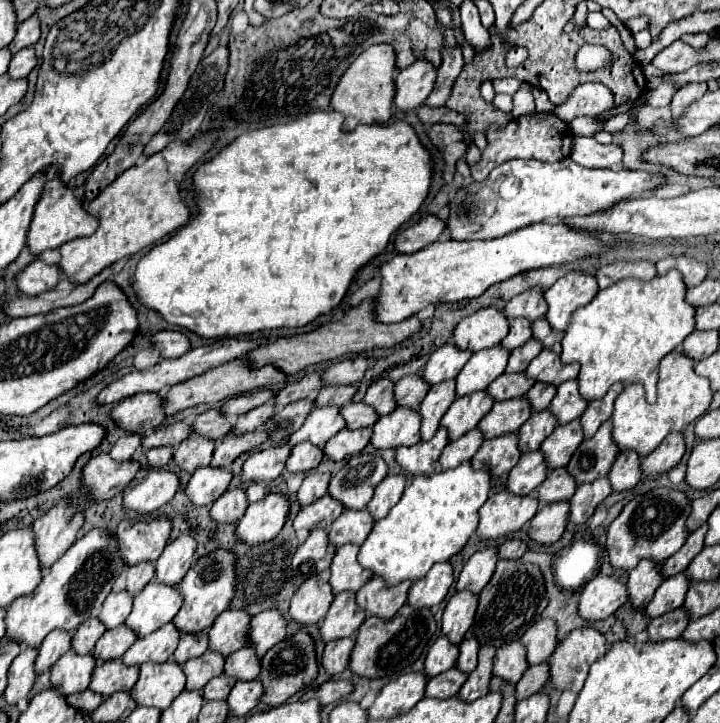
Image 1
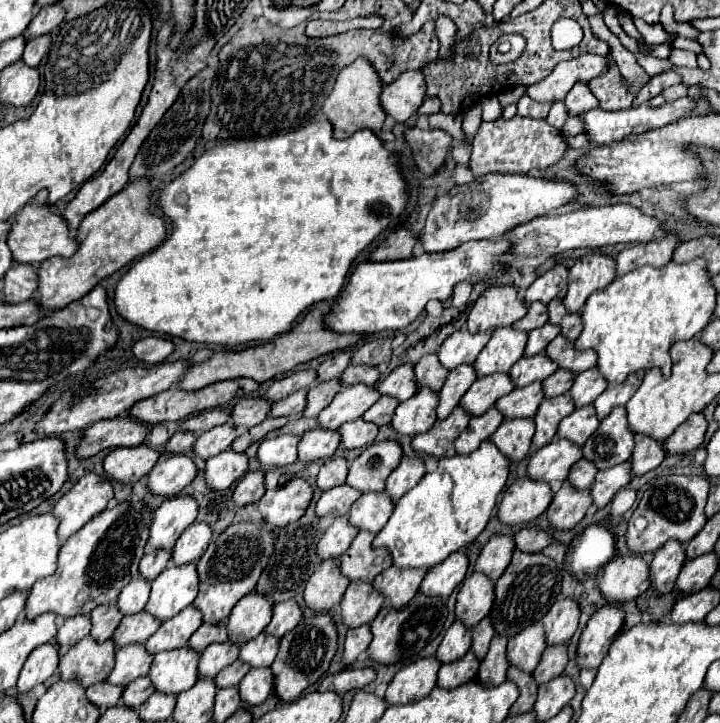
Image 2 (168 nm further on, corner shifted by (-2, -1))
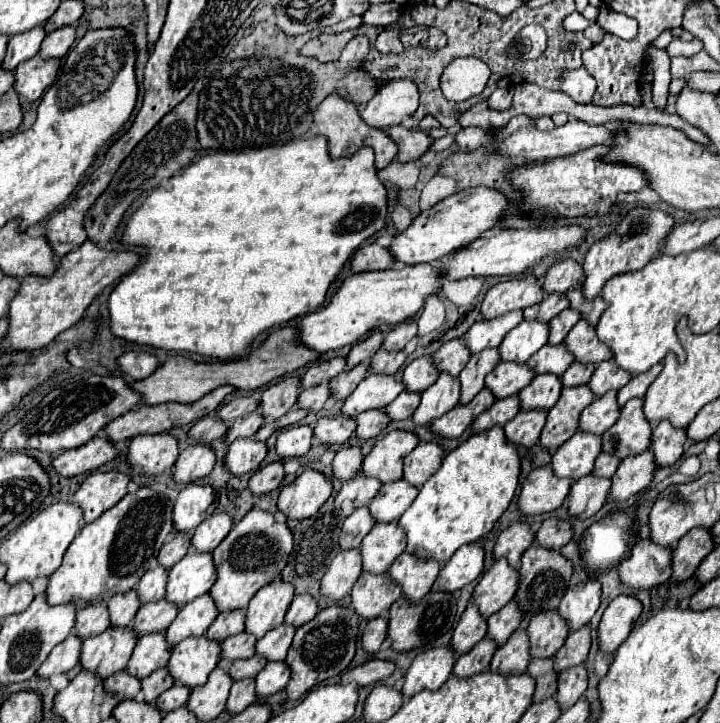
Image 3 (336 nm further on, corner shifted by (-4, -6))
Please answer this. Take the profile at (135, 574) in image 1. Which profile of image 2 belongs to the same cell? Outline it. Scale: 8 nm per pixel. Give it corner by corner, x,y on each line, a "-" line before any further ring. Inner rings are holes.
153,551
143,555
141,563
139,563
139,573
143,579
153,581
169,563
169,551

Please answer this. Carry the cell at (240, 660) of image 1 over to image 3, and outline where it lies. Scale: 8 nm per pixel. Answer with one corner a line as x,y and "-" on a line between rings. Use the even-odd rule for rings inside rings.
283,622
281,626
267,632
261,640
257,640
257,654
265,656
267,660
285,660
293,634
295,634
295,626

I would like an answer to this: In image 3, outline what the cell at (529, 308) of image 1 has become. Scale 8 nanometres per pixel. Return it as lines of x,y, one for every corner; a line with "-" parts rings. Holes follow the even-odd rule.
561,258
545,274
543,288
547,294
549,292
567,292
573,286
581,286
583,280
585,280
585,274
583,274
581,264
573,258

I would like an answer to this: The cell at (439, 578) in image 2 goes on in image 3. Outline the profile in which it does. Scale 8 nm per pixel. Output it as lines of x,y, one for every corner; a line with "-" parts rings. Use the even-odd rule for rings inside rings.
479,542
465,544
459,548
441,568
439,578
441,578
441,590
455,592
463,588
465,584
473,582
481,572
485,564
485,550
483,546
477,546

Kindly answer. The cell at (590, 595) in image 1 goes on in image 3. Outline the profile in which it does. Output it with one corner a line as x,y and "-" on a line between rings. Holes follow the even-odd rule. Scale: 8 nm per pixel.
651,538
639,540
631,556
619,564
619,574
625,584
639,590
665,584
673,574
673,548
659,546

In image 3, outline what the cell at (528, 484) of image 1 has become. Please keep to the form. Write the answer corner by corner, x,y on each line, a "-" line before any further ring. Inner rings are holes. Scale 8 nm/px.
577,432
553,454
551,468
561,478
571,478
573,482
581,476
593,472
595,458
601,454
601,436
591,432

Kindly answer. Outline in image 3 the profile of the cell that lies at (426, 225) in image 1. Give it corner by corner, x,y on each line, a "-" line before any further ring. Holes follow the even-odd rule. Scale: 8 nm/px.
363,244
351,256
351,270
353,272
371,272
371,270
389,270
395,266
395,258
389,254
387,248
377,244

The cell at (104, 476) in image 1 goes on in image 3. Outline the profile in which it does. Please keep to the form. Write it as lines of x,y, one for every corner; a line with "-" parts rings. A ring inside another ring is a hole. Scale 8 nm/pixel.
169,432
161,434
143,434
131,440
129,444
129,464
141,466
145,474
163,474
173,468
179,456
177,438

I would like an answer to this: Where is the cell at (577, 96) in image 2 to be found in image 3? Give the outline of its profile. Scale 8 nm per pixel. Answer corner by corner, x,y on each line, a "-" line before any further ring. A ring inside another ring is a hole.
581,66
575,70
569,70
561,76
561,86
559,90
573,98
579,104
587,104
595,92
595,80
593,76

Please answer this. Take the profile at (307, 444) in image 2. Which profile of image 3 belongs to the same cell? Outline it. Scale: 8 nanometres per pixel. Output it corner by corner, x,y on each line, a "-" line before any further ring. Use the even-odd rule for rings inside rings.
321,416
315,424
315,438
323,444
343,444
355,432
357,422
355,418
339,416

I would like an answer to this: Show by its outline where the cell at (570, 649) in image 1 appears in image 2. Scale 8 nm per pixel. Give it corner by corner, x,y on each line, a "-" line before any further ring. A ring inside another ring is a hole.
617,607
599,609
583,629
575,653
579,669
597,669
607,655
611,641
623,625
623,611

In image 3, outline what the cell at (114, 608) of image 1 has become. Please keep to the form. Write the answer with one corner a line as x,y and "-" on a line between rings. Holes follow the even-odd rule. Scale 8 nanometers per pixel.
157,564
153,570
145,572
145,576
137,586
141,602
161,600
165,596
165,586
167,586
167,568

